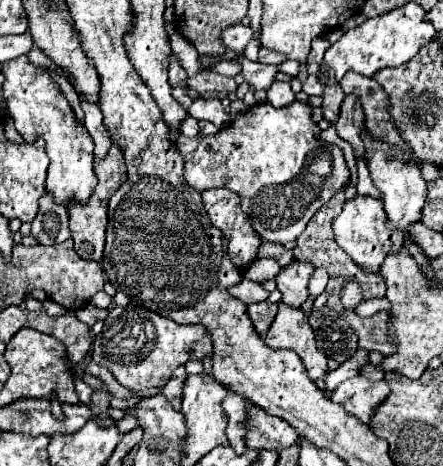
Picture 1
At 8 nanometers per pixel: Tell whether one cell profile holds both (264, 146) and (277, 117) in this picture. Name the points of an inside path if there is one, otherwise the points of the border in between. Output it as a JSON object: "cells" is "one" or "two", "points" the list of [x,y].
{"cells":"one","points":[[270,132]]}

